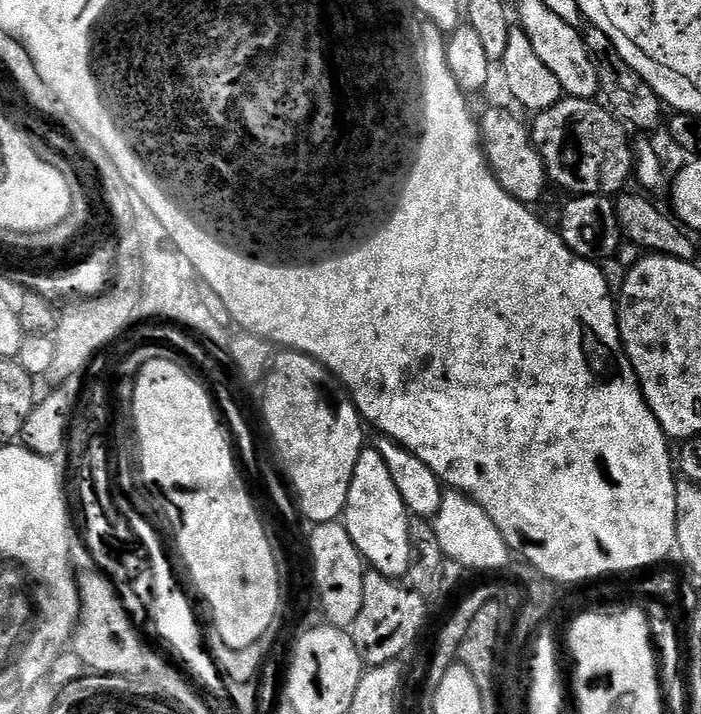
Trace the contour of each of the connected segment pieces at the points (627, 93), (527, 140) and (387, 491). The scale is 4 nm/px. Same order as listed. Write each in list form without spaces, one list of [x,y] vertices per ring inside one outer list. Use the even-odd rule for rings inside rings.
[[[589,27],[583,33],[584,44],[588,48],[590,58],[594,62],[594,70],[598,70],[598,82],[600,83],[600,96],[606,101],[607,107],[625,125],[631,126],[633,129],[641,128],[641,133],[652,134],[656,127],[660,124],[660,119],[666,113],[666,105],[656,91],[639,76],[636,71],[626,62],[626,58],[622,58],[622,54],[618,54],[618,50],[614,46],[614,42],[602,30]]]
[[[488,108],[484,117],[479,117],[480,143],[484,146],[484,159],[492,168],[496,181],[515,200],[529,206],[536,206],[540,195],[550,188],[548,171],[532,141],[527,123],[523,124],[508,108]]]
[[[366,446],[360,452],[350,490],[346,494],[342,523],[346,534],[350,534],[350,542],[354,542],[369,569],[393,578],[407,577],[412,565],[412,520],[407,506],[402,502],[402,494],[398,494],[394,487],[394,478],[375,446]]]

